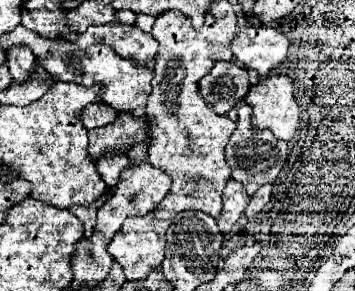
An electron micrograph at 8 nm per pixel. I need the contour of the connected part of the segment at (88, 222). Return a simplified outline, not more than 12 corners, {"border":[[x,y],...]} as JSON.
{"border":[[108,192],[88,208],[68,208],[84,224],[86,236],[94,232],[96,212]]}

